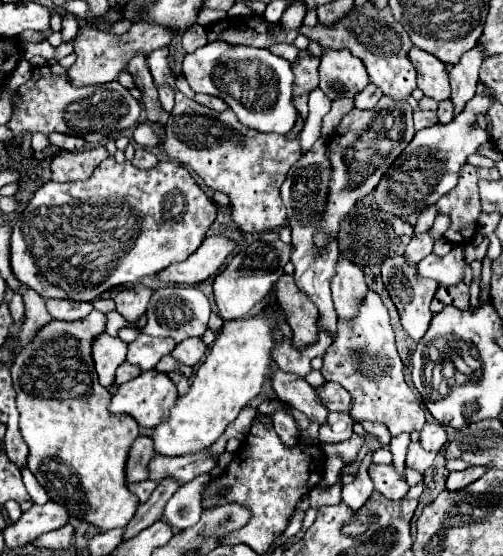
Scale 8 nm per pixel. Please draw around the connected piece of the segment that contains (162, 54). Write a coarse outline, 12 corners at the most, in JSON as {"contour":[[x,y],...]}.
{"contour":[[168,48],[148,54],[156,84],[174,84],[168,70]]}

